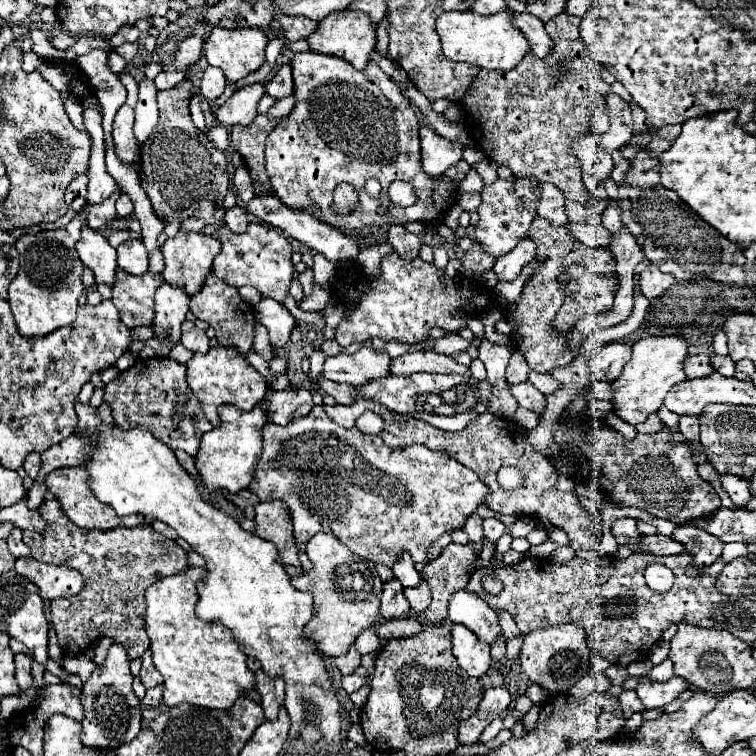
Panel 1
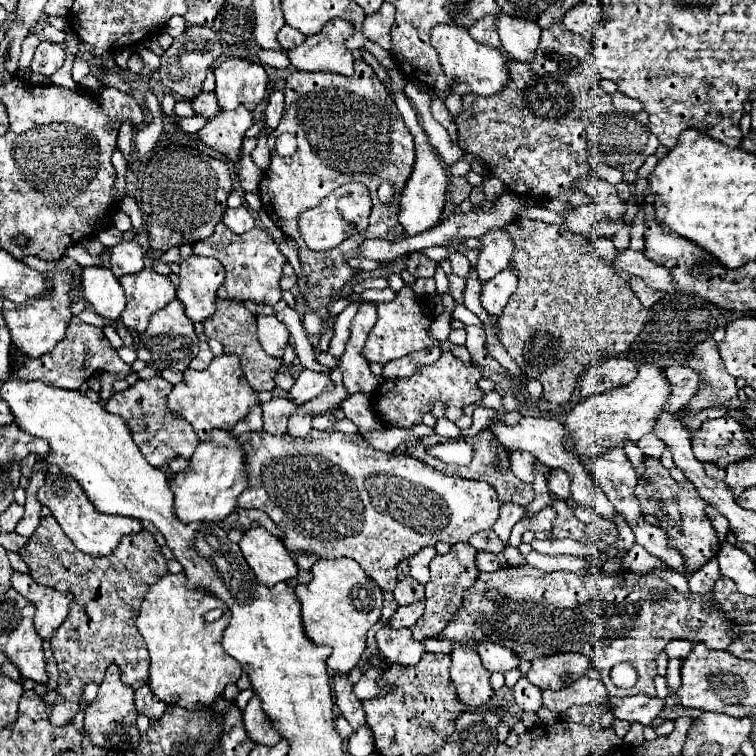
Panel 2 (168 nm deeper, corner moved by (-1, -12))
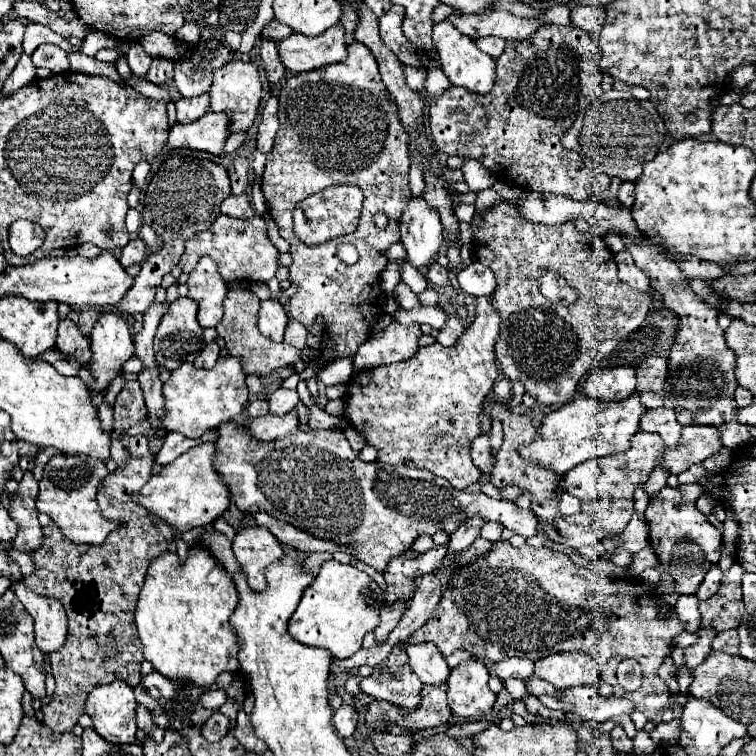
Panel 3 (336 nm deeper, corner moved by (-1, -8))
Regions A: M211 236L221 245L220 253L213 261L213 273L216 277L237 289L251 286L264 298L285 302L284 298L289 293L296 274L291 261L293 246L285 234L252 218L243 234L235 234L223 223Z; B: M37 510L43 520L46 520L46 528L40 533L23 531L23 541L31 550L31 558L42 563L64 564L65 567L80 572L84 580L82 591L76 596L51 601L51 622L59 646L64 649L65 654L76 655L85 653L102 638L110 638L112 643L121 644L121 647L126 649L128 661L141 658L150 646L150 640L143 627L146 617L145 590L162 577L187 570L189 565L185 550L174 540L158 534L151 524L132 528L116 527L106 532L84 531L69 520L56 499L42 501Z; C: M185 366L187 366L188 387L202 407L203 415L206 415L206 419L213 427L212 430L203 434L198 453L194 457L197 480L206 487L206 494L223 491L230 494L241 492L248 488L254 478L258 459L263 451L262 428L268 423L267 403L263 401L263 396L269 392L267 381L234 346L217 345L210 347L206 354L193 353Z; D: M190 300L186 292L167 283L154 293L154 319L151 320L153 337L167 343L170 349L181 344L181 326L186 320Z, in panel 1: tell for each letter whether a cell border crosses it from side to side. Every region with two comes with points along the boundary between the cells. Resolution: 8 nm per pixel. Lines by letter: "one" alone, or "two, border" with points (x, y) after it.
A: one
B: one
C: two, border (263, 402), (246, 410), (230, 404), (222, 404), (216, 410), (219, 423), (213, 427)
D: one

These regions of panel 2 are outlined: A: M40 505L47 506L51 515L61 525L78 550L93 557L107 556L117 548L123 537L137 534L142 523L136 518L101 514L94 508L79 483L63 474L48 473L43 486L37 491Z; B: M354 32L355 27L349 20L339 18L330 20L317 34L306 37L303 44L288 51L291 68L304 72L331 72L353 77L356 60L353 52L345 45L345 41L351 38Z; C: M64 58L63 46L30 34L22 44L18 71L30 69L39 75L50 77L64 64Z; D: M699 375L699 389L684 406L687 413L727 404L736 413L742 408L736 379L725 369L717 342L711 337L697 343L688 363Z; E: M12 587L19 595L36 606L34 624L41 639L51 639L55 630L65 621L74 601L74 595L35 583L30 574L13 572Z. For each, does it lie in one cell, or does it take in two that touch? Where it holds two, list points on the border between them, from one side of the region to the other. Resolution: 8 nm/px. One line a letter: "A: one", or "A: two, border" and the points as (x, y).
A: one
B: one
C: two, border (41, 39), (34, 49), (29, 64), (30, 68)
D: one
E: one

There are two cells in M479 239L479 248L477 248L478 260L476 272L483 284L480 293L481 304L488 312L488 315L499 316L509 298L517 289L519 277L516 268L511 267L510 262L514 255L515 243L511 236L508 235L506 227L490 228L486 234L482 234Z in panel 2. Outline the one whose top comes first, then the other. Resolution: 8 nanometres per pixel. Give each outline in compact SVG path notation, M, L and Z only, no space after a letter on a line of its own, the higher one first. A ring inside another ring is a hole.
M506 227L490 228L482 234L477 248L478 260L476 272L482 283L493 278L499 272L508 268L514 255L515 243L508 235Z
M508 268L493 276L483 284L480 293L481 304L488 315L499 316L509 298L517 289L519 277L516 268Z

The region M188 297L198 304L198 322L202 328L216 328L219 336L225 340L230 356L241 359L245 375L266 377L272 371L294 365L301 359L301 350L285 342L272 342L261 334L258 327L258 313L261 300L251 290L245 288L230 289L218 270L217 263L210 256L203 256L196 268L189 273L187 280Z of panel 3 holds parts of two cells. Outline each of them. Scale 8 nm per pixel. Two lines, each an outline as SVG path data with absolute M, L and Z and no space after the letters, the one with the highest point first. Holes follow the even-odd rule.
M203 256L196 265L196 268L189 273L187 280L189 287L188 297L198 304L198 322L202 328L216 328L217 324L224 316L224 300L228 294L229 284L226 282L218 270L217 263L210 256Z
M249 289L228 290L224 300L224 316L217 324L216 331L225 340L229 355L241 359L241 367L245 375L254 374L264 378L272 371L298 362L301 359L301 350L285 342L272 342L261 334L258 327L260 302L256 294Z

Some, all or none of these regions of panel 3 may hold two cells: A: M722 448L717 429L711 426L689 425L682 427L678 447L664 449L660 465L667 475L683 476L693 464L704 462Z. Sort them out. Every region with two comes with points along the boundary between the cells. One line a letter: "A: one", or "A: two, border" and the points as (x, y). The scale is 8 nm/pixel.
A: one

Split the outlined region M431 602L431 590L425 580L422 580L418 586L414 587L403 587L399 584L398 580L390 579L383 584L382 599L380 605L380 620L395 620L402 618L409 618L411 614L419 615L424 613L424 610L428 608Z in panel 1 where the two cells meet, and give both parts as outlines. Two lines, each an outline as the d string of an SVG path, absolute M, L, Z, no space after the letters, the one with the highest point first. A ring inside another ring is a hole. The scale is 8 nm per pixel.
M390 579L383 584L382 599L380 605L380 620L395 620L409 618L414 611L404 597L404 587L398 580Z
M422 580L418 586L404 587L404 597L406 597L406 601L414 614L424 613L424 610L428 608L431 602L430 585L425 580Z

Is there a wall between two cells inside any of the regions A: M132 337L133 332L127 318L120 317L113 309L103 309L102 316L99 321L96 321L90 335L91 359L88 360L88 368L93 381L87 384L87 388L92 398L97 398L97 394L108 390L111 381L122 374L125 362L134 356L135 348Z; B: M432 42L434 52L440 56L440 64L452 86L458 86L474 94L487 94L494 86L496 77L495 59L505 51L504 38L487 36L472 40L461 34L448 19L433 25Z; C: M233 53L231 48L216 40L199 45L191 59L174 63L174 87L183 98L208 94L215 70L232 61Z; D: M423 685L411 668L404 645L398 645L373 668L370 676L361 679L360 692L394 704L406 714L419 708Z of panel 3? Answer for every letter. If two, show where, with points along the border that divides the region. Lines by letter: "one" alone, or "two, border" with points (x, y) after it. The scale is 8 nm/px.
A: one
B: two, border (474, 40), (474, 43), (481, 50), (494, 59)
C: one
D: one

